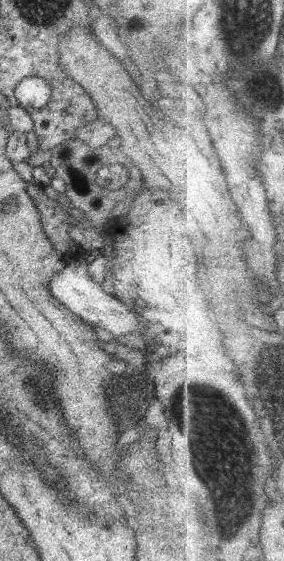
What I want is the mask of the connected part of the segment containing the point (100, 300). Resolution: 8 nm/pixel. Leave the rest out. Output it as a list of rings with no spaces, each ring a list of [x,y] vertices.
[[[83,257],[67,259],[65,269],[59,271],[59,275],[55,275],[55,279],[51,279],[51,283],[48,285],[50,294],[82,320],[85,319],[90,324],[102,327],[116,339],[133,333],[139,325],[137,316],[118,298],[117,294],[104,291],[101,284],[93,281],[87,273],[87,265],[88,262]]]

